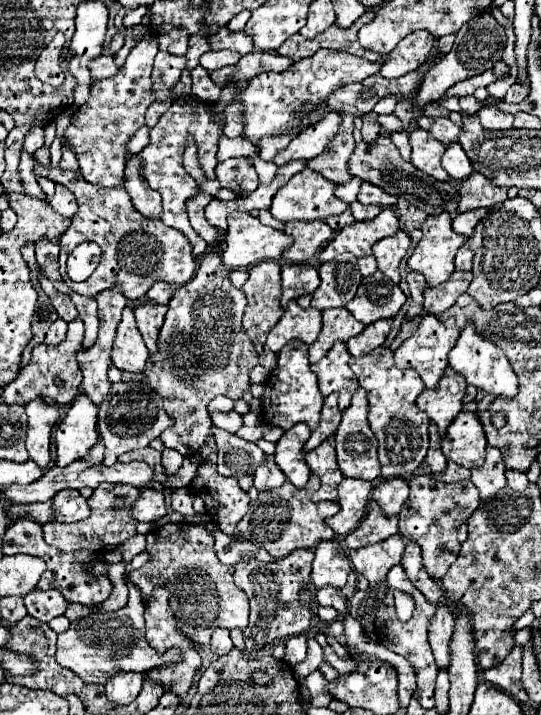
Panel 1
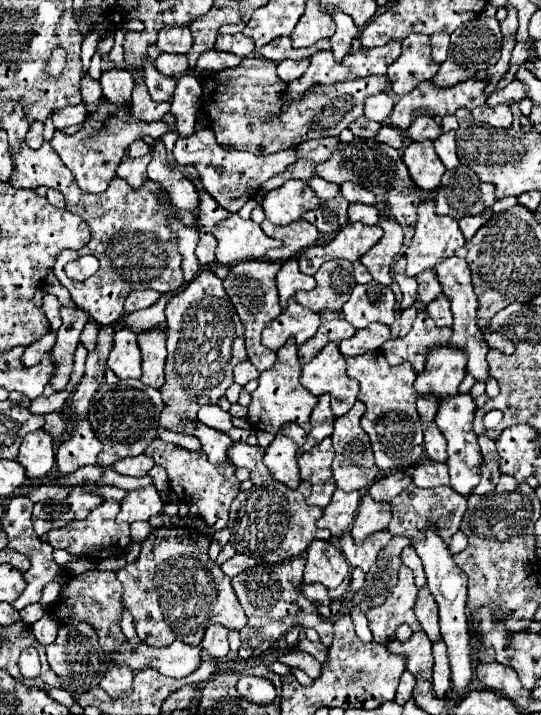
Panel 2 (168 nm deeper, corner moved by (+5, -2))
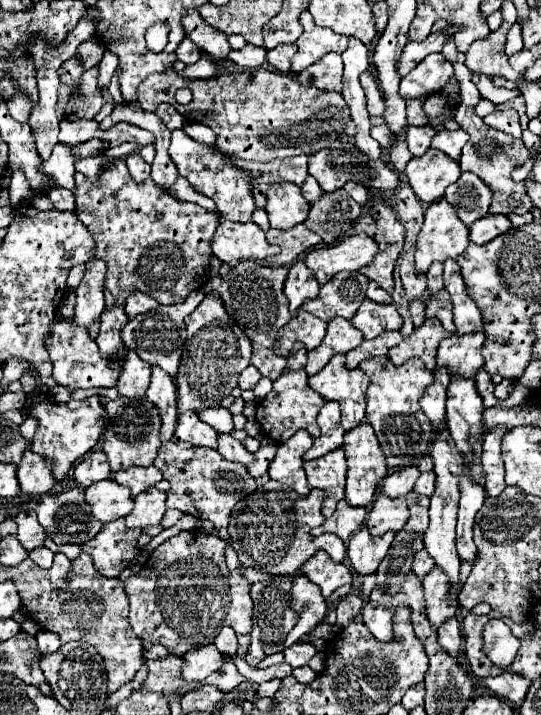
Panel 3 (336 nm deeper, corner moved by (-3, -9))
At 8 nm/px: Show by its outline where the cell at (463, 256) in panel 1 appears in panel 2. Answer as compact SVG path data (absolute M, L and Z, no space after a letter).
M451 256L449 260L443 260L441 264L437 264L435 268L437 276L439 276L439 282L443 284L443 292L445 296L451 300L451 312L453 312L453 336L451 336L451 342L449 346L455 348L455 350L461 350L467 354L467 374L471 374L477 382L485 382L489 378L489 364L485 360L487 352L489 352L489 346L485 344L483 340L483 334L477 326L477 318L475 318L475 312L477 312L477 298L475 298L475 292L473 292L473 286L471 286L471 272L469 272L469 266L463 258L457 258L457 256Z

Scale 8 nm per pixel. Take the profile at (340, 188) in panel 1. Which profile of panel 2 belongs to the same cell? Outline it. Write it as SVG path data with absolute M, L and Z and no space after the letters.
M313 176L313 180L309 180L307 184L309 184L313 190L317 190L317 196L319 196L321 200L333 200L333 198L341 192L339 184L327 182L327 180L319 178L319 176Z

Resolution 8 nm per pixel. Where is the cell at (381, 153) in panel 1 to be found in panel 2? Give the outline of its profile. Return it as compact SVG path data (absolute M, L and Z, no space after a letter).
M355 138L353 142L341 142L337 152L333 152L333 156L325 164L317 166L317 176L329 182L335 182L335 184L343 184L351 180L353 184L359 184L377 196L385 196L389 190L421 194L421 190L411 180L407 166L399 156L399 150L387 144L381 144L377 140L367 140L367 138Z

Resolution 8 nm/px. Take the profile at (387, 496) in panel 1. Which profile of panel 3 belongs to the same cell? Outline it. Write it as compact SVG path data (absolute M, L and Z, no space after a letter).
M405 467L405 469L399 469L399 471L393 471L391 475L387 475L381 483L381 491L389 497L403 497L407 495L415 481L419 477L419 469L417 467Z

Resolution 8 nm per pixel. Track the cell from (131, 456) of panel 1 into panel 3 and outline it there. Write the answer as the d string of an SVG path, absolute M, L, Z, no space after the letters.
M153 465L151 467L129 467L129 469L113 473L113 481L129 487L133 495L139 495L145 489L153 487L157 481L161 481L161 471Z

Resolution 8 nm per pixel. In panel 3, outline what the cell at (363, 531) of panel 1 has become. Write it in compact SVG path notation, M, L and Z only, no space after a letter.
M381 493L369 511L367 527L371 535L385 535L387 531L401 531L407 521L409 521L409 509L405 497L391 499Z

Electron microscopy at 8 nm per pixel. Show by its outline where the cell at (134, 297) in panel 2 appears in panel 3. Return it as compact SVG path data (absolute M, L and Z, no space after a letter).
M131 293L129 297L127 297L127 301L125 301L125 313L127 313L127 317L131 319L131 317L135 317L135 315L139 315L139 313L147 313L147 311L151 311L151 309L155 309L159 303L155 301L155 299L151 299L149 295L145 295L145 293Z

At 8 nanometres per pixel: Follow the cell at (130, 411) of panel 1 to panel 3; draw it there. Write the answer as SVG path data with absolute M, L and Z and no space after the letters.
M115 399L109 401L105 409L107 409L107 425L103 435L103 451L109 457L111 471L129 469L133 465L141 467L153 465L157 449L161 445L159 441L161 417L157 415L157 407L153 407L153 403L147 403L147 399Z

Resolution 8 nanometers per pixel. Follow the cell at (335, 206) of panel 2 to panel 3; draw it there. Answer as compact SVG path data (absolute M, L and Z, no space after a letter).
M337 189L333 193L325 193L321 199L311 203L305 227L317 233L323 243L331 245L355 225L359 215L361 205L349 195L345 195L343 189Z

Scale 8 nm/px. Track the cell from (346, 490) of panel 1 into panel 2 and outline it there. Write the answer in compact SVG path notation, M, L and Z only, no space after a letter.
M337 488L331 504L323 510L323 516L319 518L317 526L327 528L331 536L343 536L355 520L359 500L361 500L359 492L345 492Z

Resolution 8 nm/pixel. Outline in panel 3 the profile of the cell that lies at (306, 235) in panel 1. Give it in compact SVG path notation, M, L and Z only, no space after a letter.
M303 223L295 225L287 231L279 231L279 229L269 229L267 231L267 241L271 245L279 245L281 253L267 257L269 265L283 265L289 267L293 265L301 255L305 255L307 251L311 251L313 247L317 247L321 243L321 237L317 237L315 233L311 233Z

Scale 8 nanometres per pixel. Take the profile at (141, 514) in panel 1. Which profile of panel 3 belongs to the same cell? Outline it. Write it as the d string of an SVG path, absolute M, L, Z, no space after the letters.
M149 487L147 491L143 491L135 497L135 507L125 517L125 521L129 527L139 527L139 529L143 529L147 525L159 525L159 521L165 515L165 509L167 509L165 493L155 487Z

